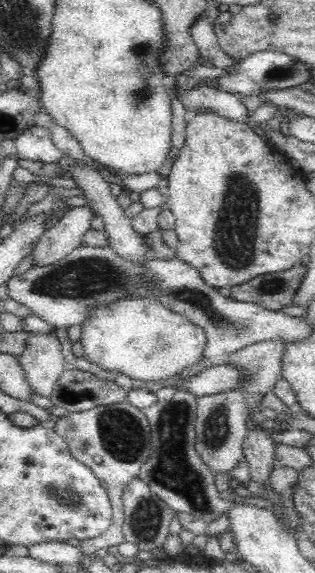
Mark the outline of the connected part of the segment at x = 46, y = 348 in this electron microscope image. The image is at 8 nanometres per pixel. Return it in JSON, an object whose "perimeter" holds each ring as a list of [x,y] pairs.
{"perimeter":[[[55,333],[31,338],[31,348],[21,357],[31,392],[50,398],[55,382],[64,372],[66,362]]]}

